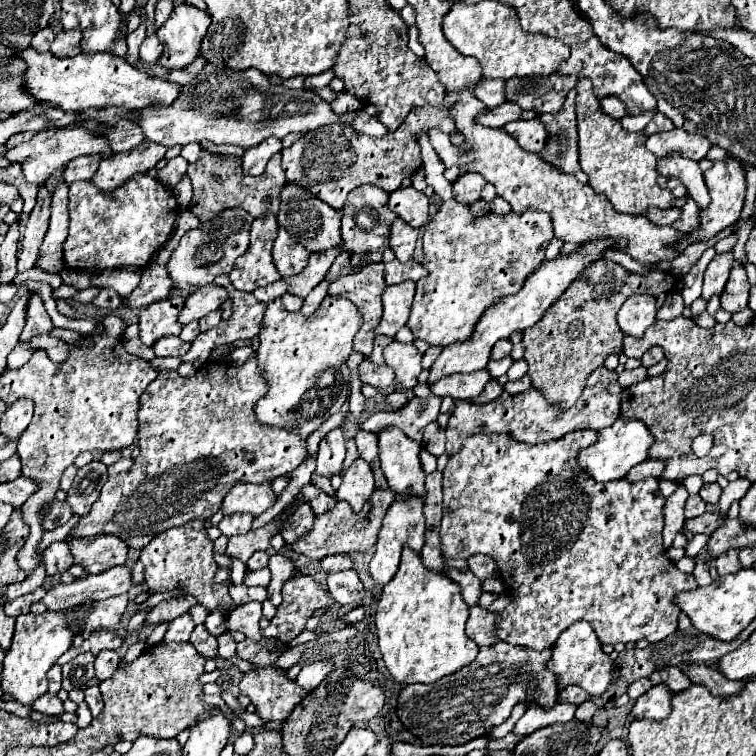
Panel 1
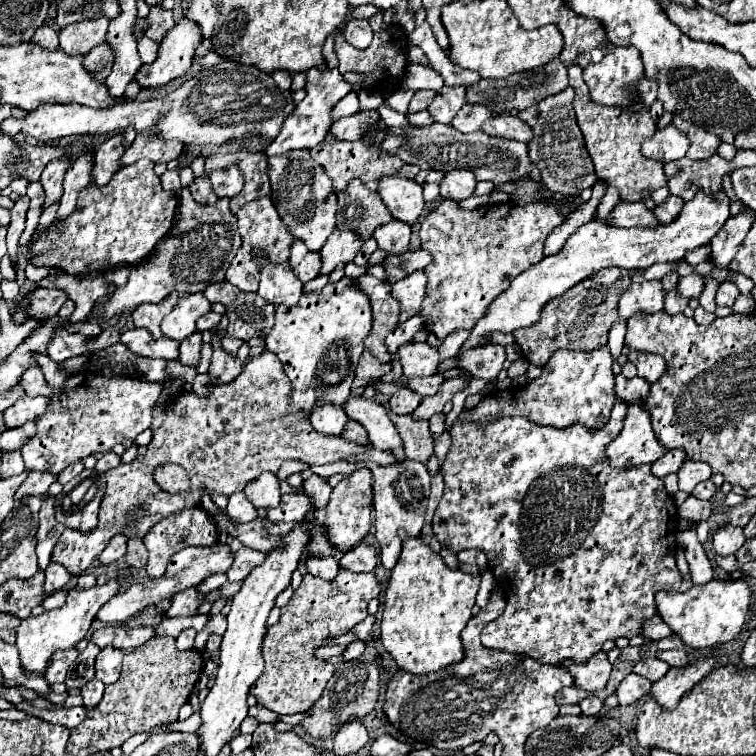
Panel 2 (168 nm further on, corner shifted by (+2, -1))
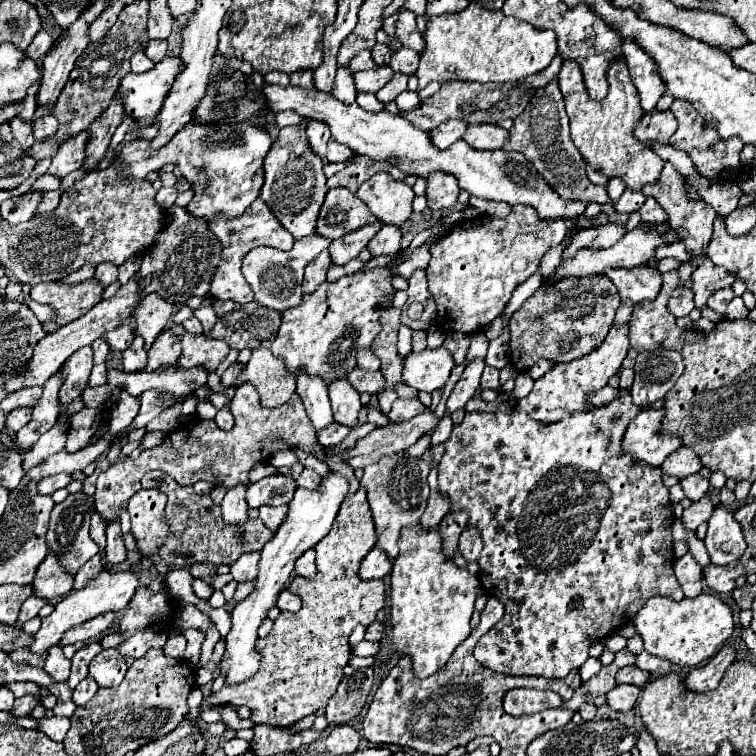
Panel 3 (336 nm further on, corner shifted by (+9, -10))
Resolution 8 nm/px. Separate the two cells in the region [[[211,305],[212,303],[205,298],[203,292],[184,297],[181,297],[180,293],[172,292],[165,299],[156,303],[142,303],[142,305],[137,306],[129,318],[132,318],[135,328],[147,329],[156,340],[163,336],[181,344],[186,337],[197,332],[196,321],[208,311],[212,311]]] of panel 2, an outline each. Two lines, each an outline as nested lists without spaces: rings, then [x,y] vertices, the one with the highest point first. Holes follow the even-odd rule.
[[[172,292],[165,299],[156,303],[142,303],[142,305],[136,307],[129,318],[132,318],[135,328],[147,329],[154,339],[161,339],[162,333],[160,328],[163,318],[173,311],[180,298],[180,293]]]
[[[203,292],[181,297],[173,311],[163,318],[162,336],[181,344],[186,337],[197,332],[196,321],[212,311],[211,305]]]

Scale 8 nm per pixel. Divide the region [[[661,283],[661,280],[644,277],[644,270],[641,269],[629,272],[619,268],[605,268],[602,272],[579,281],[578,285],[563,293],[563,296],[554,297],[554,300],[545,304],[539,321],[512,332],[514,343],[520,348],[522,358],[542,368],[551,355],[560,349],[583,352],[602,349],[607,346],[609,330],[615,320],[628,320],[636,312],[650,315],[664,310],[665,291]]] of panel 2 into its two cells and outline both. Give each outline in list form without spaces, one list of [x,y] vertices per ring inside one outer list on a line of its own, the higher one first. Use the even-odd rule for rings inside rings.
[[[605,268],[594,273],[586,280],[579,281],[563,296],[554,297],[542,309],[539,321],[530,327],[520,328],[512,332],[515,344],[522,352],[522,358],[530,364],[542,368],[551,355],[560,349],[578,350],[583,352],[596,351],[607,346],[609,330],[613,322],[619,319],[618,303],[625,289],[630,288],[630,272],[619,268]]]
[[[632,269],[631,285],[622,293],[618,303],[619,319],[628,320],[636,312],[650,315],[664,310],[665,291],[661,280],[644,277],[644,270]]]

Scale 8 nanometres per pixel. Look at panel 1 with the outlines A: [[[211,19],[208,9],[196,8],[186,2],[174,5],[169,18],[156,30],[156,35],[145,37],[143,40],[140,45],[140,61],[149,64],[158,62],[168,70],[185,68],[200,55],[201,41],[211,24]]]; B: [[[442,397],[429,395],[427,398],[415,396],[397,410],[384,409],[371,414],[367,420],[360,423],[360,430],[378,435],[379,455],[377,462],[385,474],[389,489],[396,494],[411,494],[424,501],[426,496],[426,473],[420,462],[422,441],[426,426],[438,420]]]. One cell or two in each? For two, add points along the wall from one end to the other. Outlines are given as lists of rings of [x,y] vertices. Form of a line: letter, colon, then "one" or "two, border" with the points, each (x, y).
A: two, border (156, 34), (163, 48), (158, 57), (158, 62)
B: two, border (378, 435), (386, 427), (396, 427), (414, 441), (421, 443)

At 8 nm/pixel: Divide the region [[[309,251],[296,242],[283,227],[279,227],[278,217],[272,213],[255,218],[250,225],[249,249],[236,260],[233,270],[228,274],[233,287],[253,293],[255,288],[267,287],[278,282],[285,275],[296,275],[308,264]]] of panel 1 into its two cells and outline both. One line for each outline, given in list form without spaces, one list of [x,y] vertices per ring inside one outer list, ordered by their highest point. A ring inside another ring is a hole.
[[[272,213],[257,217],[252,222],[249,249],[236,260],[233,270],[228,274],[237,290],[253,293],[255,288],[267,287],[282,279],[272,257],[278,229],[278,217]]]
[[[279,227],[272,246],[272,257],[277,271],[282,276],[296,275],[308,264],[309,251],[296,242],[283,227]]]

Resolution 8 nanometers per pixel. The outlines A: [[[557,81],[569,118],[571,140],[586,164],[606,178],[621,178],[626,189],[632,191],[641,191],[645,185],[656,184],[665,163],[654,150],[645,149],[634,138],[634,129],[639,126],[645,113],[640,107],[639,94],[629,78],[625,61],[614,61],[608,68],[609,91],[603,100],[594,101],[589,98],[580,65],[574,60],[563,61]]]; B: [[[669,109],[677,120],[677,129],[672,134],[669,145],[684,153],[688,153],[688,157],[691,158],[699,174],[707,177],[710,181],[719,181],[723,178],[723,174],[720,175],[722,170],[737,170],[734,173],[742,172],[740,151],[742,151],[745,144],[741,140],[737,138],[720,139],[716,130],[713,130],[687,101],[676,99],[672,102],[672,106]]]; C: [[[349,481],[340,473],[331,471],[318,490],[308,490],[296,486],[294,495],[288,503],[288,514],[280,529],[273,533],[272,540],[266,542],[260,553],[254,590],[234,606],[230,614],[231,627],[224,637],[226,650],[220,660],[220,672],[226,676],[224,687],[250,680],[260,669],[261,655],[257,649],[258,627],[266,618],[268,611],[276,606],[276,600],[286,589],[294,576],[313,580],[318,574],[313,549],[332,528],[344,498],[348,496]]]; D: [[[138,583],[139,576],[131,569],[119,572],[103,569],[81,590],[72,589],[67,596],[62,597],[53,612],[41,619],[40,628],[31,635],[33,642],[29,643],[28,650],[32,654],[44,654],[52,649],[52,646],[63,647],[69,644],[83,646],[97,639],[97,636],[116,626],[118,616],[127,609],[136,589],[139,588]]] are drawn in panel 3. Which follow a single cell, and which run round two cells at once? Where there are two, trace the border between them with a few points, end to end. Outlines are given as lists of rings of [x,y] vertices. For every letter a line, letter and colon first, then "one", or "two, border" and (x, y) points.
A: one
B: one
C: two, border (312, 549), (309, 548), (295, 562), (292, 573), (294, 575)
D: two, border (119, 614), (113, 610), (106, 611), (71, 627), (59, 640), (59, 645)

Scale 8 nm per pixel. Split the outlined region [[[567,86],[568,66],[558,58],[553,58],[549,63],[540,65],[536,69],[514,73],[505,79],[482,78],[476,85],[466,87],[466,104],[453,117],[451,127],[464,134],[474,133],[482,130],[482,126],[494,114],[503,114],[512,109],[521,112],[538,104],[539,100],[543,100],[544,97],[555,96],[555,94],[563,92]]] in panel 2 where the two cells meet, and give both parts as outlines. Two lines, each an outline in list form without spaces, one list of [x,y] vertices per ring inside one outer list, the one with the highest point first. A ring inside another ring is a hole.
[[[553,58],[549,63],[545,63],[529,71],[514,73],[505,79],[482,78],[476,85],[466,87],[466,104],[486,105],[492,113],[503,114],[517,109],[523,111],[539,100],[547,96],[563,92],[568,86],[568,66],[563,64],[558,58]]]
[[[465,104],[453,117],[451,127],[464,134],[474,133],[475,131],[482,130],[482,126],[492,116],[494,116],[494,113],[487,109],[486,105]]]

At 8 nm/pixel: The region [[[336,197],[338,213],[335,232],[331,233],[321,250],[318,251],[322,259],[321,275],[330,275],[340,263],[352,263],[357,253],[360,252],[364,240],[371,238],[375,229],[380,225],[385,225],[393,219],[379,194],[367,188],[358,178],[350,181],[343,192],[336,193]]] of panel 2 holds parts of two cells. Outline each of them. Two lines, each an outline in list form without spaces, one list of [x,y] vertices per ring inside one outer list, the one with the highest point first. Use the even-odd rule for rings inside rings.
[[[358,178],[350,181],[343,192],[336,193],[336,197],[336,228],[355,232],[362,240],[371,238],[375,229],[393,219],[379,194]]]
[[[335,228],[335,232],[331,233],[321,250],[318,251],[322,259],[320,274],[330,275],[340,263],[352,263],[363,243],[364,240],[356,236],[355,232]]]

